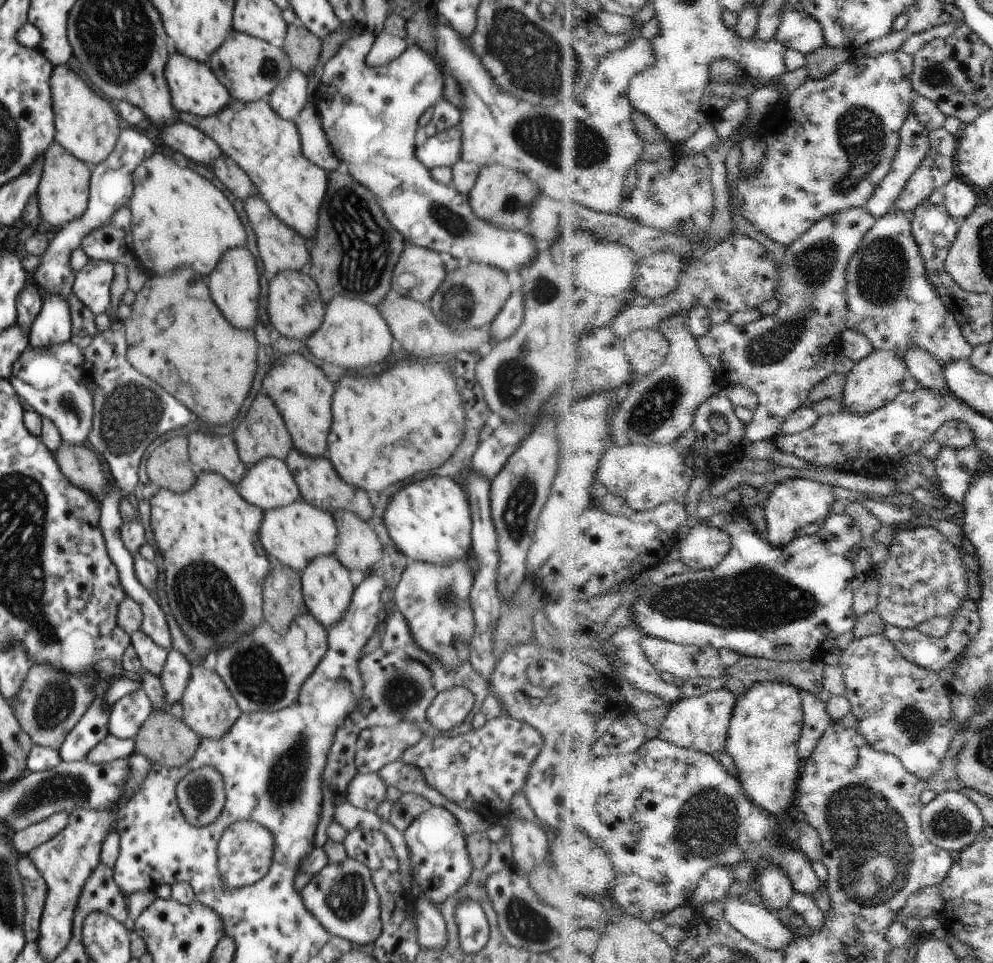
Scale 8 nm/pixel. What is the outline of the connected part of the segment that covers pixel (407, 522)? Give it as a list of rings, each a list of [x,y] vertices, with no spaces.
[[[433,475],[399,488],[385,506],[383,523],[393,544],[412,562],[449,564],[470,555],[471,520],[467,498],[449,477]]]

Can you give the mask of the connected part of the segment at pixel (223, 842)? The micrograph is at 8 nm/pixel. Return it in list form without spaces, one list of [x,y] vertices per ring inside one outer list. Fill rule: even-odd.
[[[253,820],[233,822],[222,834],[217,846],[217,873],[231,889],[248,886],[260,880],[269,869],[273,838],[267,828]]]

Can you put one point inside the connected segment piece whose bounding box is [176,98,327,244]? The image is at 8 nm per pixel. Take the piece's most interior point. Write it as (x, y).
(267, 148)

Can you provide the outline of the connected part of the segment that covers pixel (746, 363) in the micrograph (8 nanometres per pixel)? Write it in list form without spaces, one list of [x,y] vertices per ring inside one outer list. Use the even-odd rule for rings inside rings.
[[[867,207],[849,208],[837,214],[823,217],[804,235],[790,244],[781,259],[780,286],[776,292],[779,308],[773,315],[763,315],[751,324],[740,326],[731,321],[713,324],[707,336],[697,339],[699,350],[707,358],[709,366],[716,372],[716,381],[726,387],[731,383],[743,384],[759,395],[759,406],[753,422],[747,427],[746,437],[751,442],[777,440],[783,424],[797,413],[806,401],[810,390],[835,373],[833,360],[842,355],[841,336],[847,330],[847,290],[849,276],[847,268],[857,254],[865,235],[875,226],[876,218],[869,214]]]

